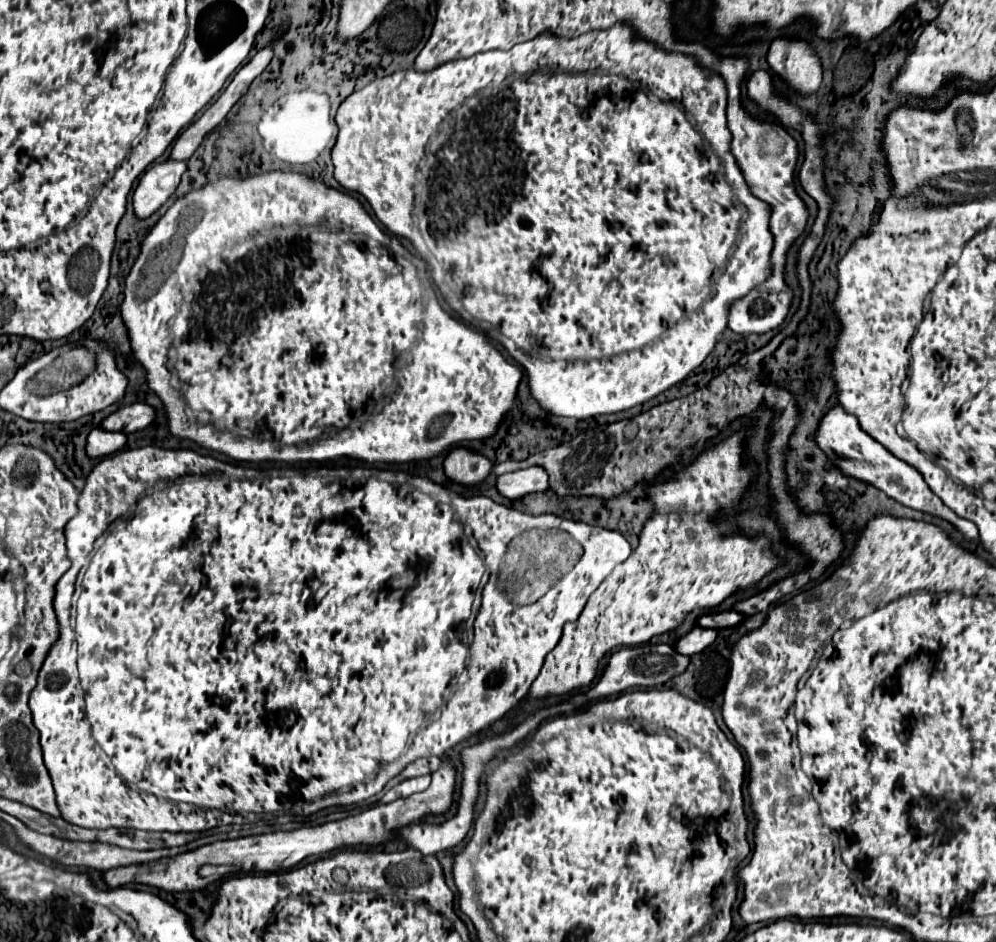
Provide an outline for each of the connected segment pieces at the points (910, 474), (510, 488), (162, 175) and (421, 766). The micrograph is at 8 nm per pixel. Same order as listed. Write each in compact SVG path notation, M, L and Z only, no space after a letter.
M839 405L833 407L819 423L819 429L815 433L815 441L817 445L831 457L833 461L833 455L835 455L835 465L849 477L857 477L865 483L871 483L875 487L879 487L881 491L885 491L889 497L893 497L895 501L899 501L901 505L905 507L911 507L911 509L917 509L917 511L923 511L923 513L929 513L929 515L937 515L945 521L949 521L951 525L955 525L955 529L967 539L967 541L973 541L977 543L979 541L979 533L977 533L977 527L975 523L955 515L953 509L949 509L931 489L929 485L925 483L923 475L911 467L909 463L901 461L899 457L895 457L891 451L887 451L881 443L877 443L871 435L867 435L857 419L849 413L845 413Z
M527 467L497 477L497 489L507 499L521 499L533 491L549 489L549 475L543 467Z
M165 159L153 165L141 177L133 195L133 207L137 217L145 219L151 213L155 213L175 193L181 175L185 171L187 171L187 161L177 161L177 159Z
M423 757L423 759L417 759L417 761L413 761L411 765L407 765L407 767L397 775L397 777L393 777L393 779L385 785L385 789L383 789L383 791L389 791L391 787L395 787L397 783L401 783L401 781L405 781L405 779L411 779L411 777L419 777L419 775L433 773L433 771L437 771L439 763L441 763L441 759L439 759L439 757Z

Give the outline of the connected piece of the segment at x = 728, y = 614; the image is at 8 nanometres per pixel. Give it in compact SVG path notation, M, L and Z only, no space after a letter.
M723 611L723 613L709 613L699 617L701 627L713 627L713 629L725 629L725 627L735 627L745 619L745 615L737 611Z

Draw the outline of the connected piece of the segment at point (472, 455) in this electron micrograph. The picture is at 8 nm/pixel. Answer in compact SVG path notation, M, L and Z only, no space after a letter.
M455 447L447 453L443 467L449 479L463 485L475 485L489 475L493 465L485 455L479 455L469 447Z

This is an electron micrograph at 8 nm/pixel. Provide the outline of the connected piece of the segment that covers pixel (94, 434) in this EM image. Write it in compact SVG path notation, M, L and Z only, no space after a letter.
M101 427L93 429L87 437L87 455L89 457L107 457L121 451L127 443L127 435L121 431L105 431Z

